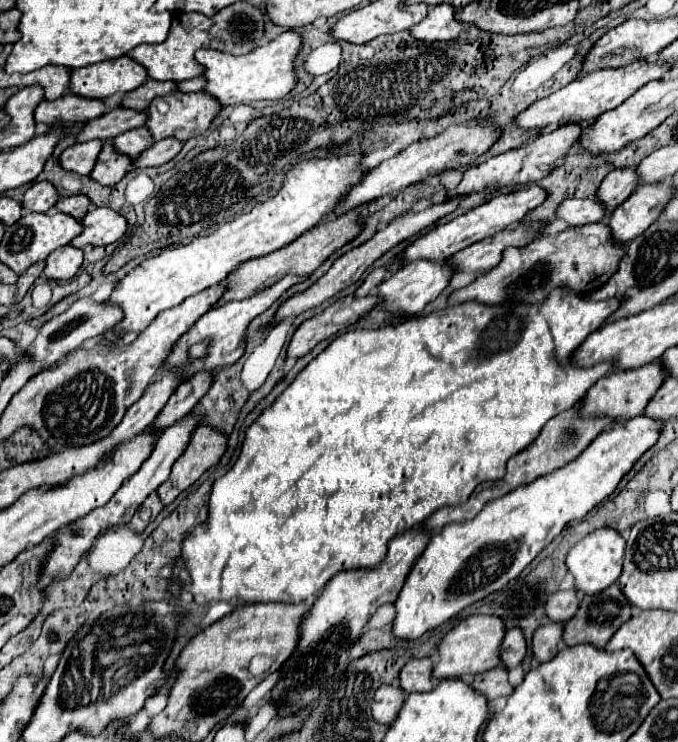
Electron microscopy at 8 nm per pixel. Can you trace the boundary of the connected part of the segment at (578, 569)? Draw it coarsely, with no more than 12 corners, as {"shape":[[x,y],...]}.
{"shape":[[611,527],[585,535],[567,555],[577,591],[615,583],[625,539]]}

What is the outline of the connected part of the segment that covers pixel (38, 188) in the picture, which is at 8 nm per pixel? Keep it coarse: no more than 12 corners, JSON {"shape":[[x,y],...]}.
{"shape":[[33,183],[23,207],[49,213],[59,201],[51,183]]}

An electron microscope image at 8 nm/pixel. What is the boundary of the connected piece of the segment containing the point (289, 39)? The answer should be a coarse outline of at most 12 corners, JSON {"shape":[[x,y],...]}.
{"shape":[[285,31],[243,57],[199,49],[221,105],[283,99],[303,37]]}

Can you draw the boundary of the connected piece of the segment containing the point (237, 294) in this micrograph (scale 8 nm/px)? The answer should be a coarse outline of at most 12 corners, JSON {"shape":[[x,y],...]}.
{"shape":[[359,209],[243,263],[215,307],[311,275],[359,231]]}

